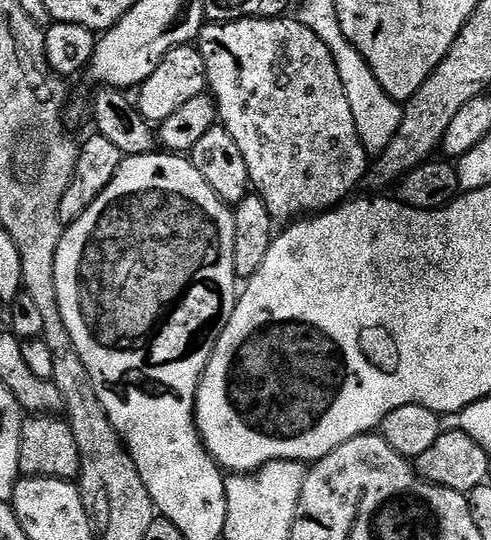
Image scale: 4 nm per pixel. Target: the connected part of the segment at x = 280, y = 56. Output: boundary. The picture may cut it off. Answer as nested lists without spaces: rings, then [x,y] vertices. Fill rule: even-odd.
[[[275,18],[273,20],[228,20],[225,22],[203,23],[198,34],[196,47],[206,63],[206,82],[209,95],[214,97],[218,105],[218,119],[221,127],[232,134],[240,154],[244,154],[244,166],[248,166],[248,178],[253,191],[264,198],[264,206],[268,206],[268,214],[275,222],[293,222],[311,214],[325,212],[345,201],[358,183],[368,176],[368,157],[360,142],[360,134],[356,134],[356,121],[352,119],[352,106],[348,106],[348,94],[344,94],[344,82],[340,82],[340,70],[336,70],[336,62],[332,58],[332,50],[308,30],[297,18]]]

